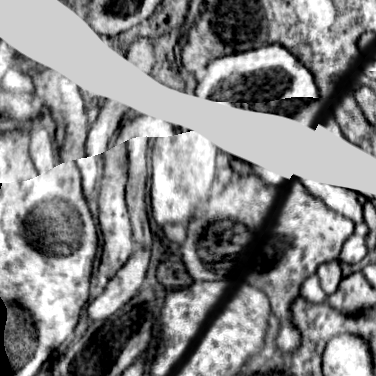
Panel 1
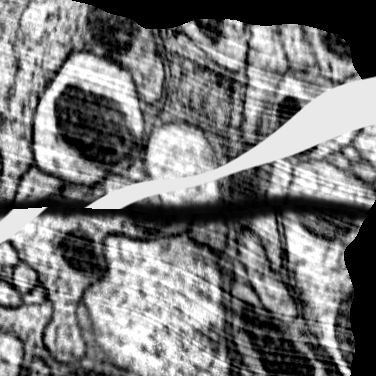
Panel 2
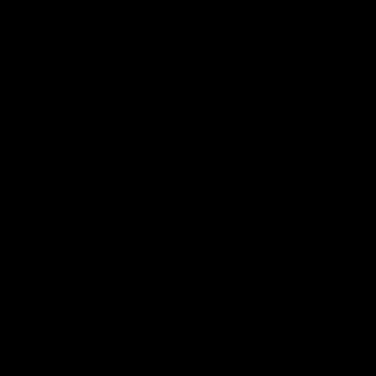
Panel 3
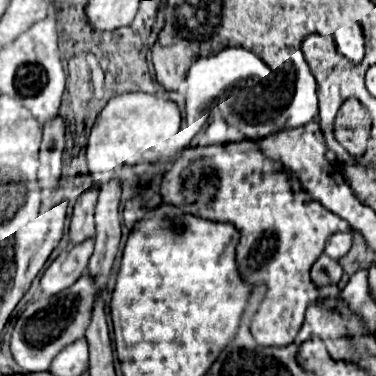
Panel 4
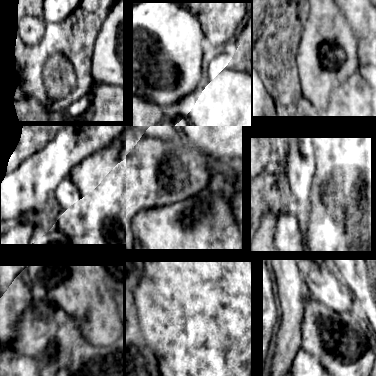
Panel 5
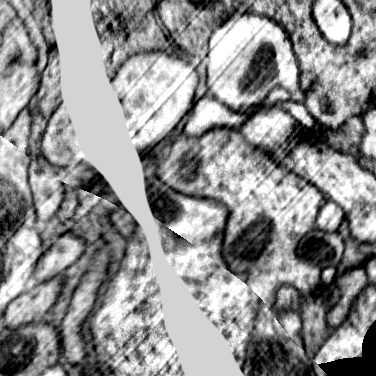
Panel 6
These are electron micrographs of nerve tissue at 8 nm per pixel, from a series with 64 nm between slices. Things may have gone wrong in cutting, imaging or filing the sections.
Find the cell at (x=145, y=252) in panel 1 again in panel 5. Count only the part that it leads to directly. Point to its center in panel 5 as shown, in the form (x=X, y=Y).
(x=323, y=288)

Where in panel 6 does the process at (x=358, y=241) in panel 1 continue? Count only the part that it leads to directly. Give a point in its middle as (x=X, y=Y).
(x=331, y=217)

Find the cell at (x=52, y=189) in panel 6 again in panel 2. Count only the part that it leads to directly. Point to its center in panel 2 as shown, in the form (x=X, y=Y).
(x=281, y=168)

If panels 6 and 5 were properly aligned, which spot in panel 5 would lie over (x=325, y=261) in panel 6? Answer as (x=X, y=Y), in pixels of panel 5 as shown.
(x=40, y=284)

